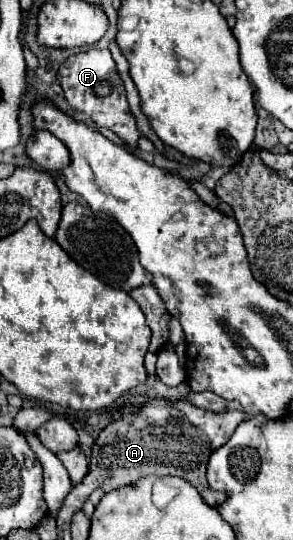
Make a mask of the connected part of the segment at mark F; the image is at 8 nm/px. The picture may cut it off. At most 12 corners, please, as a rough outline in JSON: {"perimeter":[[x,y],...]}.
{"perimeter":[[108,49],[60,65],[72,109],[132,149],[142,137]]}

